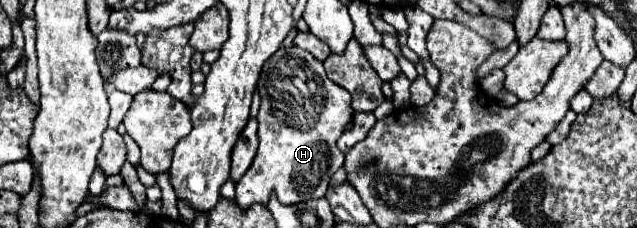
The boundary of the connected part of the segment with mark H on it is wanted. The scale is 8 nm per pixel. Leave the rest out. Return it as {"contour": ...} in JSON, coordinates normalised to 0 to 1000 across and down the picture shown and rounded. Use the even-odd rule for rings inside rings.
{"contour":[[[440,211],[427,237],[408,325],[405,404],[411,430],[405,526],[405,605],[408,640],[402,693],[389,754],[370,807],[370,886],[377,912],[392,895],[421,886],[421,851],[430,833],[443,895],[468,895],[487,868],[509,868],[521,763],[540,719],[540,675],[531,658],[527,614],[553,535],[553,439],[543,386],[534,386],[512,333],[512,307],[502,263],[496,263],[484,219],[474,211]]]}

